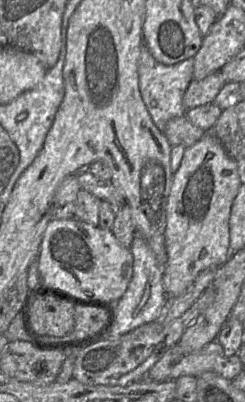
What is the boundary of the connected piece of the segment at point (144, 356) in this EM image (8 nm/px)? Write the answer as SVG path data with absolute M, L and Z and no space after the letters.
M209 285L181 317L168 324L159 324L156 321L145 323L126 334L97 340L84 349L78 349L72 377L89 385L128 385L146 378L149 369L168 349L178 343L186 328L194 324L214 300L215 290Z

